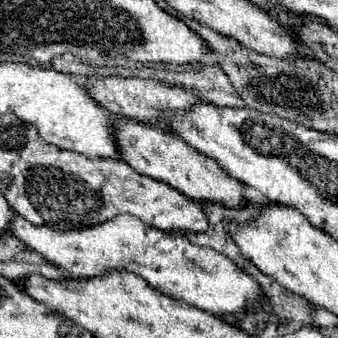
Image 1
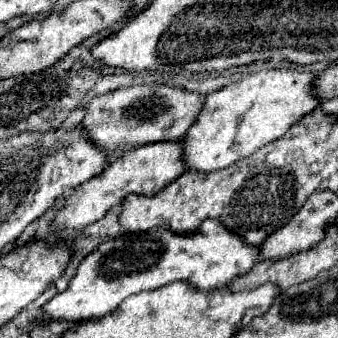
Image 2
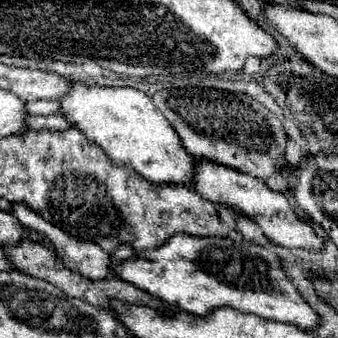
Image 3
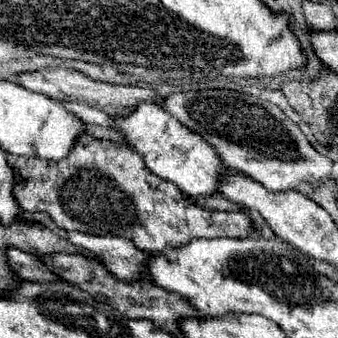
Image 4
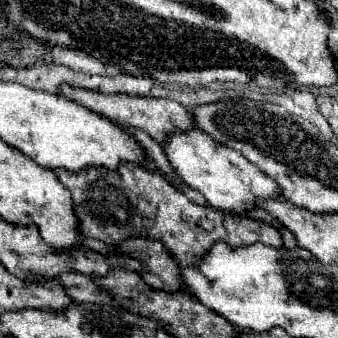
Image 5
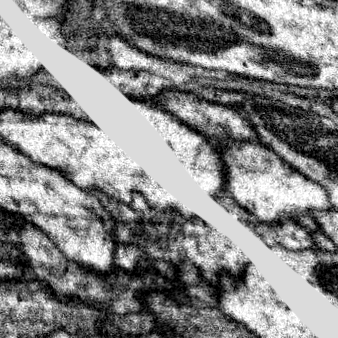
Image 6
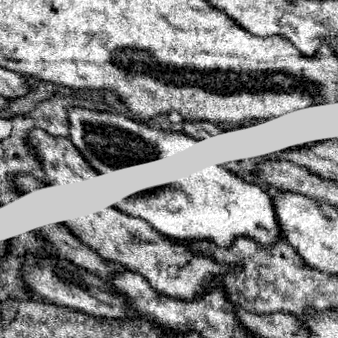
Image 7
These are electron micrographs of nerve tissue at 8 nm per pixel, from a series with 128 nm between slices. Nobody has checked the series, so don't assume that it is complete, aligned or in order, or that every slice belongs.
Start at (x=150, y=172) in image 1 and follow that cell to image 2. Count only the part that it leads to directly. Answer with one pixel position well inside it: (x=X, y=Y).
(x=142, y=171)

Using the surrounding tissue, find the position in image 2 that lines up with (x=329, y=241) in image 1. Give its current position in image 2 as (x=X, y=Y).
(x=9, y=246)

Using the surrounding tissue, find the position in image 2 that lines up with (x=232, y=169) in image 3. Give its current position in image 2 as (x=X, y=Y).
(x=108, y=165)

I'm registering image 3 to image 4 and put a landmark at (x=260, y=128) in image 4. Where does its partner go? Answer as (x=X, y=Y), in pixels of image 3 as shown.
(x=265, y=132)

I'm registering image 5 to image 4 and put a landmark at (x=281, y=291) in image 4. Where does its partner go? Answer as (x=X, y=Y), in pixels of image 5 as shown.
(x=283, y=290)

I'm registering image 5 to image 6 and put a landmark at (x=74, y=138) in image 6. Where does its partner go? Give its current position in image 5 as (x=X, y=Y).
(x=85, y=127)

